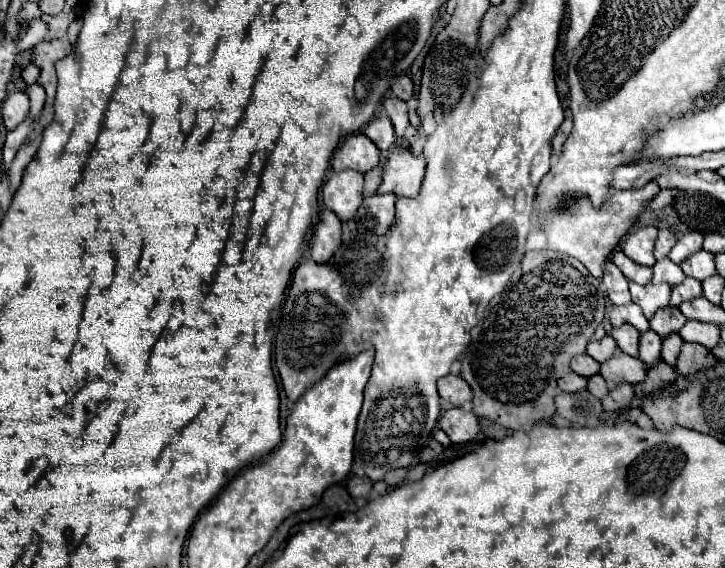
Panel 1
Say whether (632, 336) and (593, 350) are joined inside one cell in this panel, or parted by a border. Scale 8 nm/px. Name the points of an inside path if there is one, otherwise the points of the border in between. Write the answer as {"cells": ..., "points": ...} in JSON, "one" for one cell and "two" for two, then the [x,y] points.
{"cells":"two","points":[[610,335],[612,336],[612,338],[614,338],[614,340],[616,340],[619,351]]}

